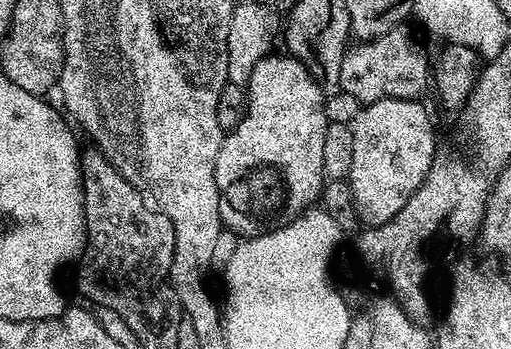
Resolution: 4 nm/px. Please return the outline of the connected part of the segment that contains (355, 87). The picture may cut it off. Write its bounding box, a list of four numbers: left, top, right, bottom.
[339,29,431,104]

